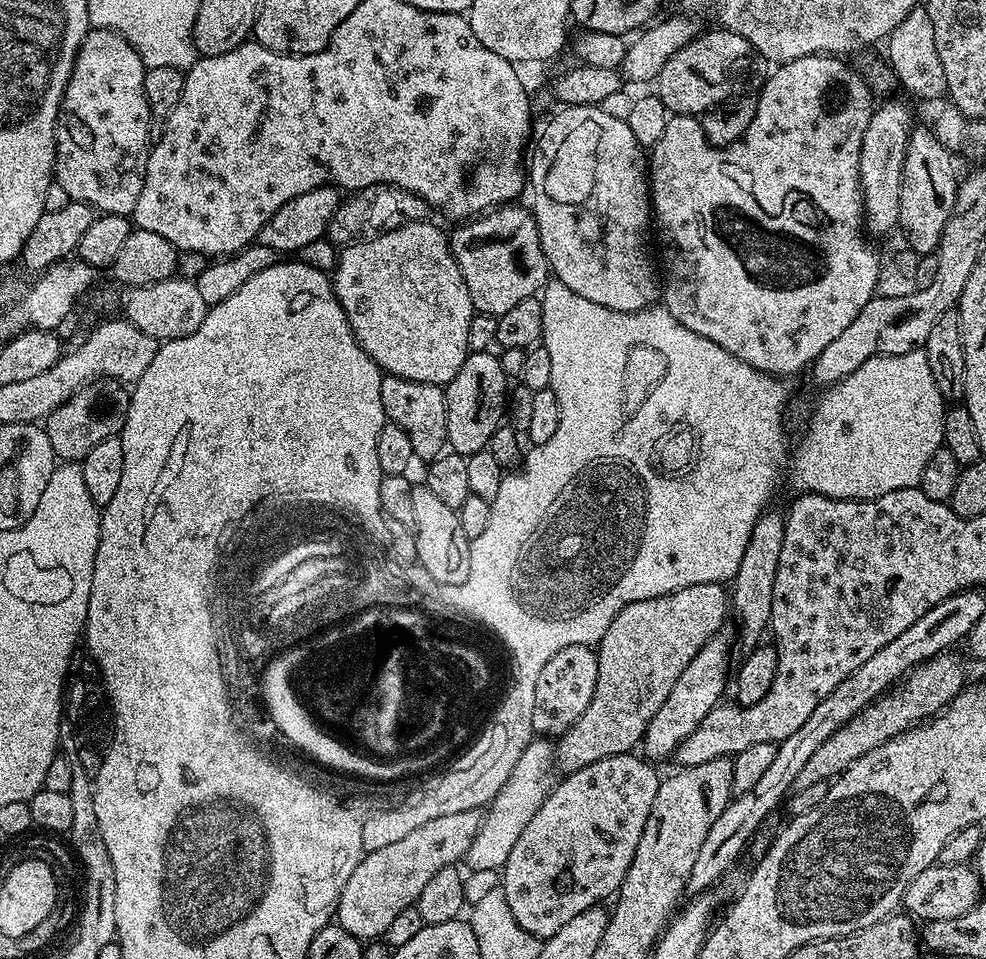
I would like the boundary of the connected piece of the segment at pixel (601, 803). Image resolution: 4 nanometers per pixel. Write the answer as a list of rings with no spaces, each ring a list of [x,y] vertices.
[[[632,752],[618,754],[610,758],[602,758],[598,762],[590,762],[590,766],[582,766],[582,770],[577,772],[567,773],[563,777],[564,781],[561,784],[559,781],[552,791],[545,795],[538,814],[534,814],[534,818],[530,818],[530,822],[526,822],[526,830],[522,830],[518,842],[514,842],[514,850],[510,850],[510,858],[506,858],[502,869],[502,877],[504,876],[502,887],[506,894],[506,902],[510,906],[510,914],[514,914],[514,918],[518,922],[518,926],[522,926],[522,930],[541,938],[547,938],[558,930],[562,930],[562,926],[566,926],[566,922],[570,922],[570,918],[578,918],[578,914],[582,914],[582,910],[595,908],[604,902],[607,896],[612,898],[619,893],[622,882],[626,878],[626,870],[630,870],[630,862],[634,862],[634,850],[638,850],[638,842],[642,839],[646,818],[650,818],[650,806],[654,806],[654,797],[658,795],[658,786],[662,779],[661,773],[656,773],[652,769],[655,767],[647,759],[637,756]]]

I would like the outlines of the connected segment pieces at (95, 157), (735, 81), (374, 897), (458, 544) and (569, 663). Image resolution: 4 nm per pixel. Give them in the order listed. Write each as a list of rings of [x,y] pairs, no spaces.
[[[92,28],[76,53],[74,70],[60,104],[60,119],[56,126],[55,183],[66,190],[69,201],[89,204],[100,214],[131,217],[138,206],[138,194],[146,178],[146,162],[150,159],[148,124],[153,123],[152,111],[146,102],[144,63],[126,38],[110,28]]]
[[[719,26],[713,28],[713,32],[701,31],[699,36],[682,46],[682,50],[678,50],[678,54],[674,54],[674,58],[670,58],[666,66],[662,66],[656,77],[655,91],[660,101],[668,107],[669,113],[699,117],[711,108],[725,104],[727,100],[764,87],[764,57],[752,49],[750,42],[746,42],[742,34],[734,34]]]
[[[458,810],[458,814],[445,814],[443,818],[430,818],[423,826],[417,826],[398,842],[382,846],[382,850],[364,852],[354,874],[340,891],[335,919],[340,927],[349,931],[361,942],[372,942],[390,930],[390,922],[402,910],[413,907],[422,894],[426,882],[438,874],[438,870],[459,865],[463,861],[474,834],[480,829],[481,813],[477,810]]]
[[[427,486],[413,487],[412,498],[416,549],[426,574],[438,583],[466,584],[470,574],[470,541],[462,530],[459,511],[443,504]]]
[[[571,644],[566,650],[558,650],[546,666],[542,666],[542,674],[538,674],[538,682],[534,685],[534,718],[532,730],[540,738],[559,738],[582,714],[586,714],[586,706],[590,706],[590,698],[594,698],[594,686],[598,686],[598,658],[595,651],[587,644]]]

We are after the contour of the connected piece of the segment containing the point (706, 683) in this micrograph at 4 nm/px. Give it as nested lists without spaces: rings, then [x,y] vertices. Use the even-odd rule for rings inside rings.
[[[717,634],[710,638],[710,642],[706,642],[706,646],[702,646],[702,650],[698,650],[698,654],[694,654],[690,666],[686,666],[686,670],[682,670],[678,682],[674,682],[674,687],[670,690],[666,702],[662,702],[662,706],[658,710],[658,714],[654,714],[654,718],[650,718],[650,726],[646,726],[644,738],[642,741],[643,755],[649,761],[664,760],[675,753],[676,747],[685,740],[690,734],[694,734],[694,730],[702,722],[702,718],[706,718],[706,714],[710,714],[710,710],[714,710],[716,705],[725,699],[724,687],[729,687],[730,670],[728,674],[728,651],[732,648],[730,641],[724,637],[724,634]]]

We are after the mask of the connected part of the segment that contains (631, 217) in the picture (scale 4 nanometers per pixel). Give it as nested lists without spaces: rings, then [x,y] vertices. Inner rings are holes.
[[[569,104],[567,106],[561,107],[559,109],[561,112],[557,114],[556,117],[553,118],[552,121],[549,122],[548,125],[544,128],[544,133],[540,136],[540,141],[535,144],[530,152],[530,167],[526,172],[526,180],[530,185],[530,192],[532,188],[532,204],[530,203],[530,211],[532,217],[536,219],[536,225],[538,226],[538,234],[540,235],[540,241],[542,242],[542,254],[546,258],[546,262],[548,263],[551,275],[555,277],[555,279],[561,280],[566,286],[570,286],[570,290],[574,290],[574,294],[578,294],[582,298],[590,298],[590,302],[594,302],[598,306],[606,306],[610,310],[618,310],[619,312],[637,312],[638,310],[642,310],[643,308],[651,308],[653,305],[657,303],[661,299],[662,296],[662,284],[658,279],[658,268],[654,263],[654,252],[648,249],[648,228],[650,232],[650,225],[654,220],[654,209],[652,207],[652,201],[650,199],[650,181],[648,179],[648,173],[646,171],[646,152],[645,149],[640,147],[640,143],[638,142],[638,138],[634,138],[634,133],[630,131],[630,126],[628,125],[628,121],[619,120],[618,118],[612,117],[610,114],[606,114],[606,110],[602,110],[599,106],[594,104]]]

